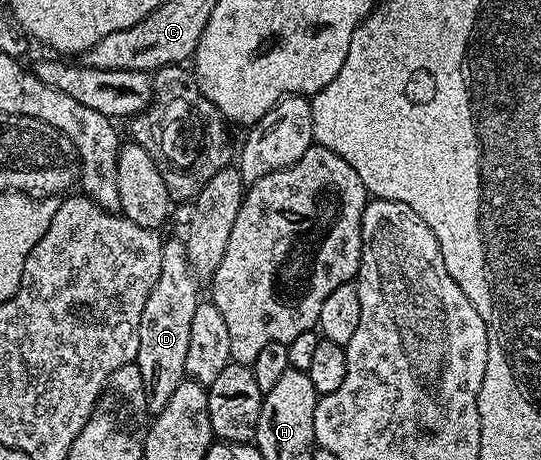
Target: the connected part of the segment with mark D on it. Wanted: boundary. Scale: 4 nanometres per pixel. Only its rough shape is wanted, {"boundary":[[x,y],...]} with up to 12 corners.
{"boundary":[[186,242],[163,245],[134,361],[148,412],[186,376],[200,284]]}

